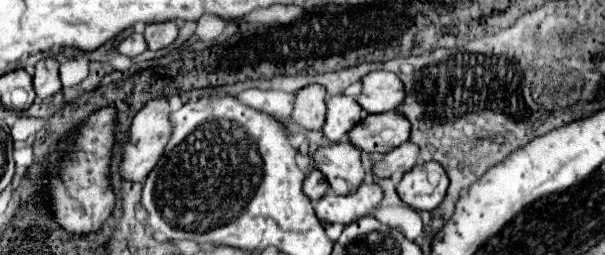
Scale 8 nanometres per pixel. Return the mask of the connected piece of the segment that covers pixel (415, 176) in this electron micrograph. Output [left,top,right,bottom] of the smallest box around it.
[396,162,448,212]

